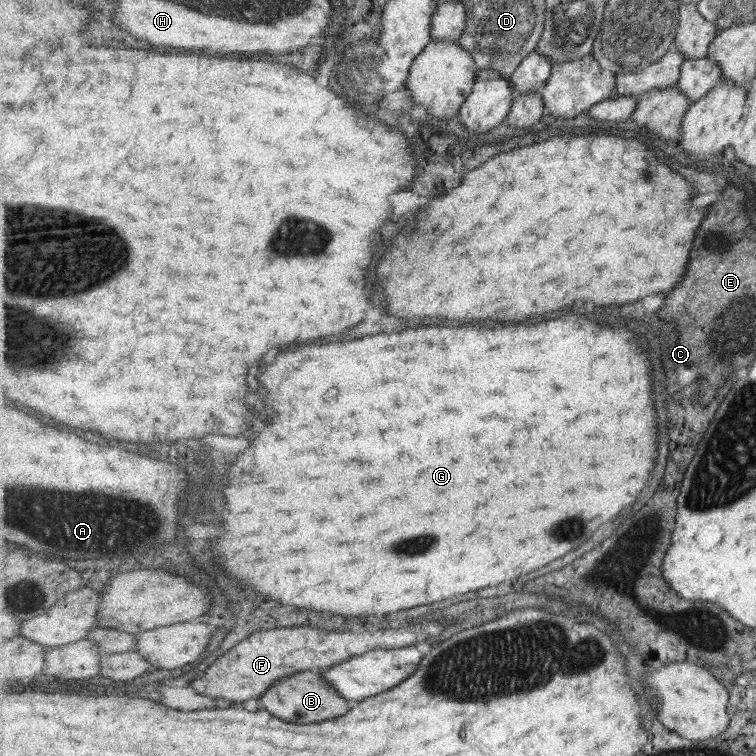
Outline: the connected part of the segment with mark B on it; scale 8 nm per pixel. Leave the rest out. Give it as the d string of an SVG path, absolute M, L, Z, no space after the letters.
M305 670L281 678L269 690L264 691L258 703L258 710L268 710L286 722L311 724L344 717L356 703L341 696L337 688L329 685L321 671Z

